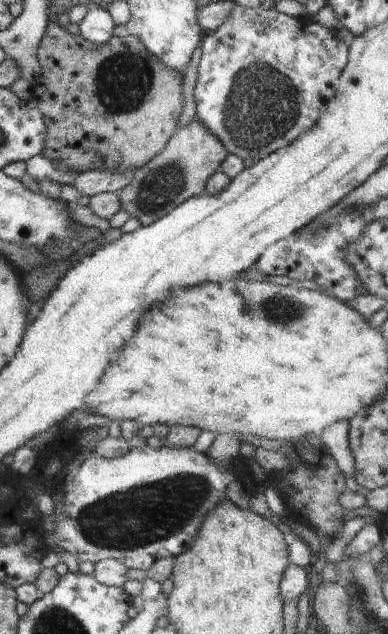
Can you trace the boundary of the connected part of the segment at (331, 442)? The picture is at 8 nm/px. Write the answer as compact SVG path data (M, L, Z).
M336 420L328 424L318 435L319 439L329 448L343 474L353 474L354 458L348 446L349 420Z

